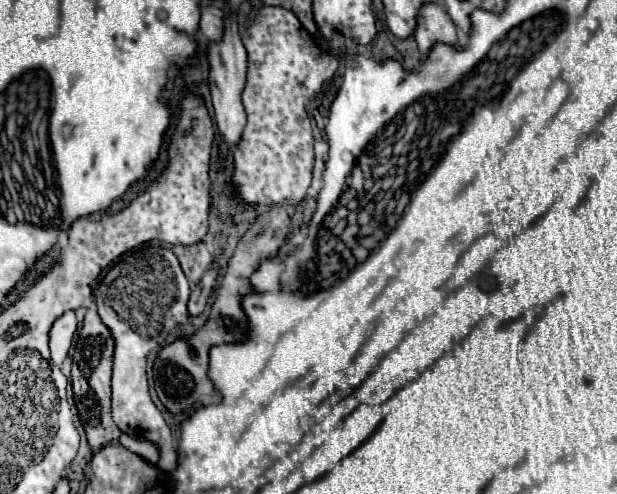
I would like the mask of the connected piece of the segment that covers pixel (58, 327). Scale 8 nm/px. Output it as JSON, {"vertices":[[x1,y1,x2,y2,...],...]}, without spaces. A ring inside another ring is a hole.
{"vertices":[[67,311,63,313,59,319,55,319,55,323,51,325,49,331,49,349,51,349,51,359,53,363,59,367,63,357,67,355,67,349,71,345,71,339,75,335,77,329,77,319,75,319,75,311]]}

